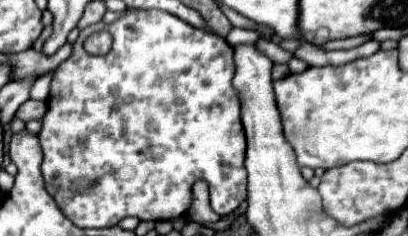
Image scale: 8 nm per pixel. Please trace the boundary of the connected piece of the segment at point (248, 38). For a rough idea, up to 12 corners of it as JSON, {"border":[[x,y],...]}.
{"border":[[233,27],[226,37],[231,46],[256,43],[257,31]]}

